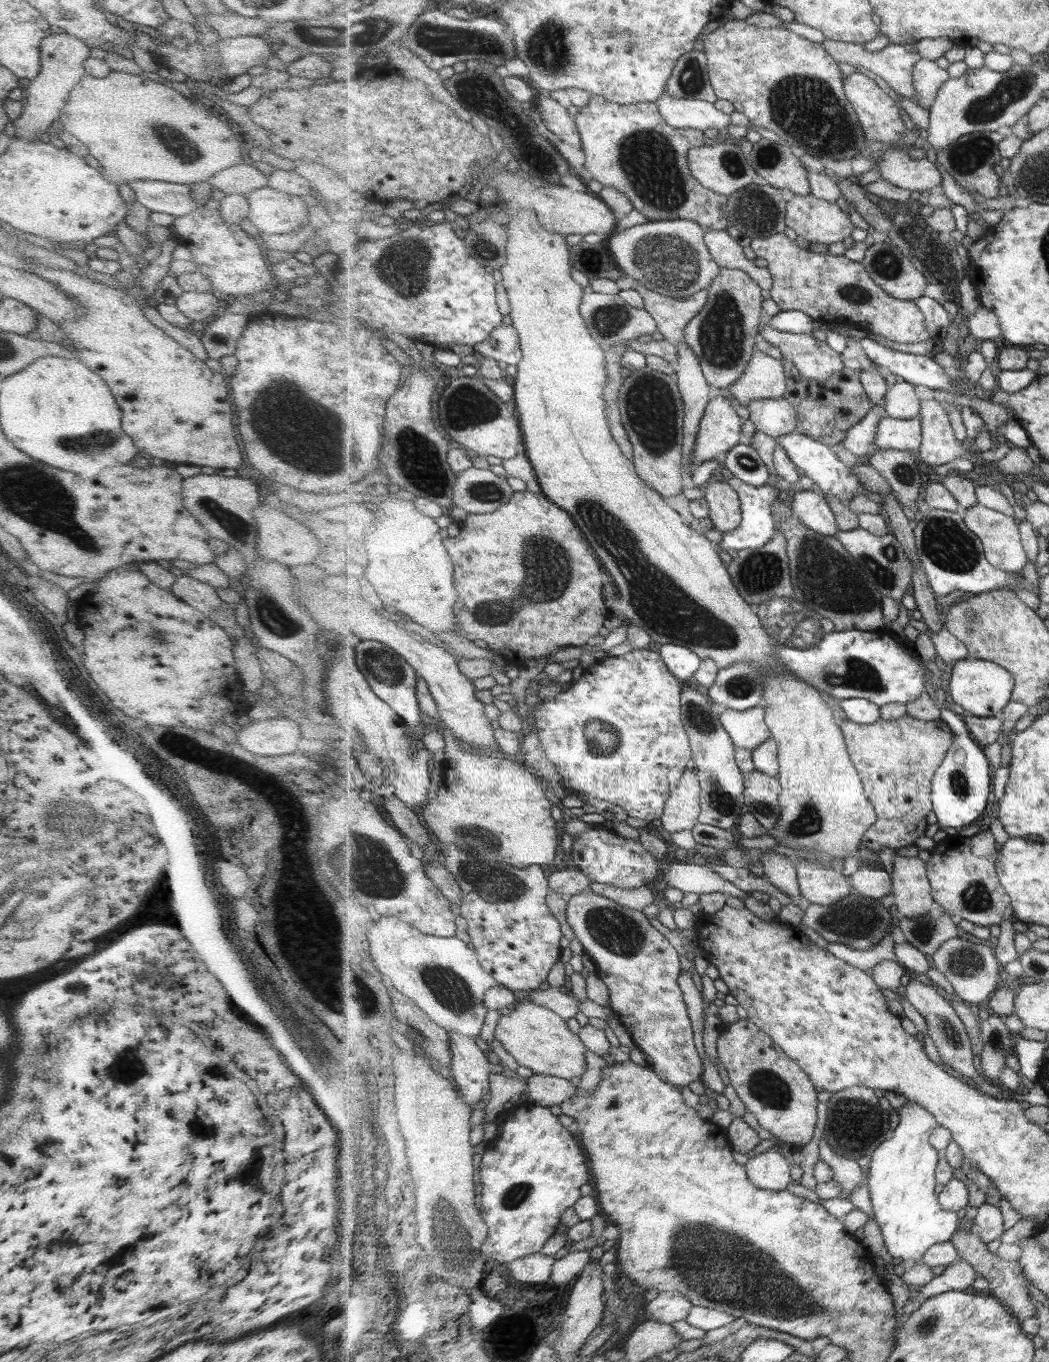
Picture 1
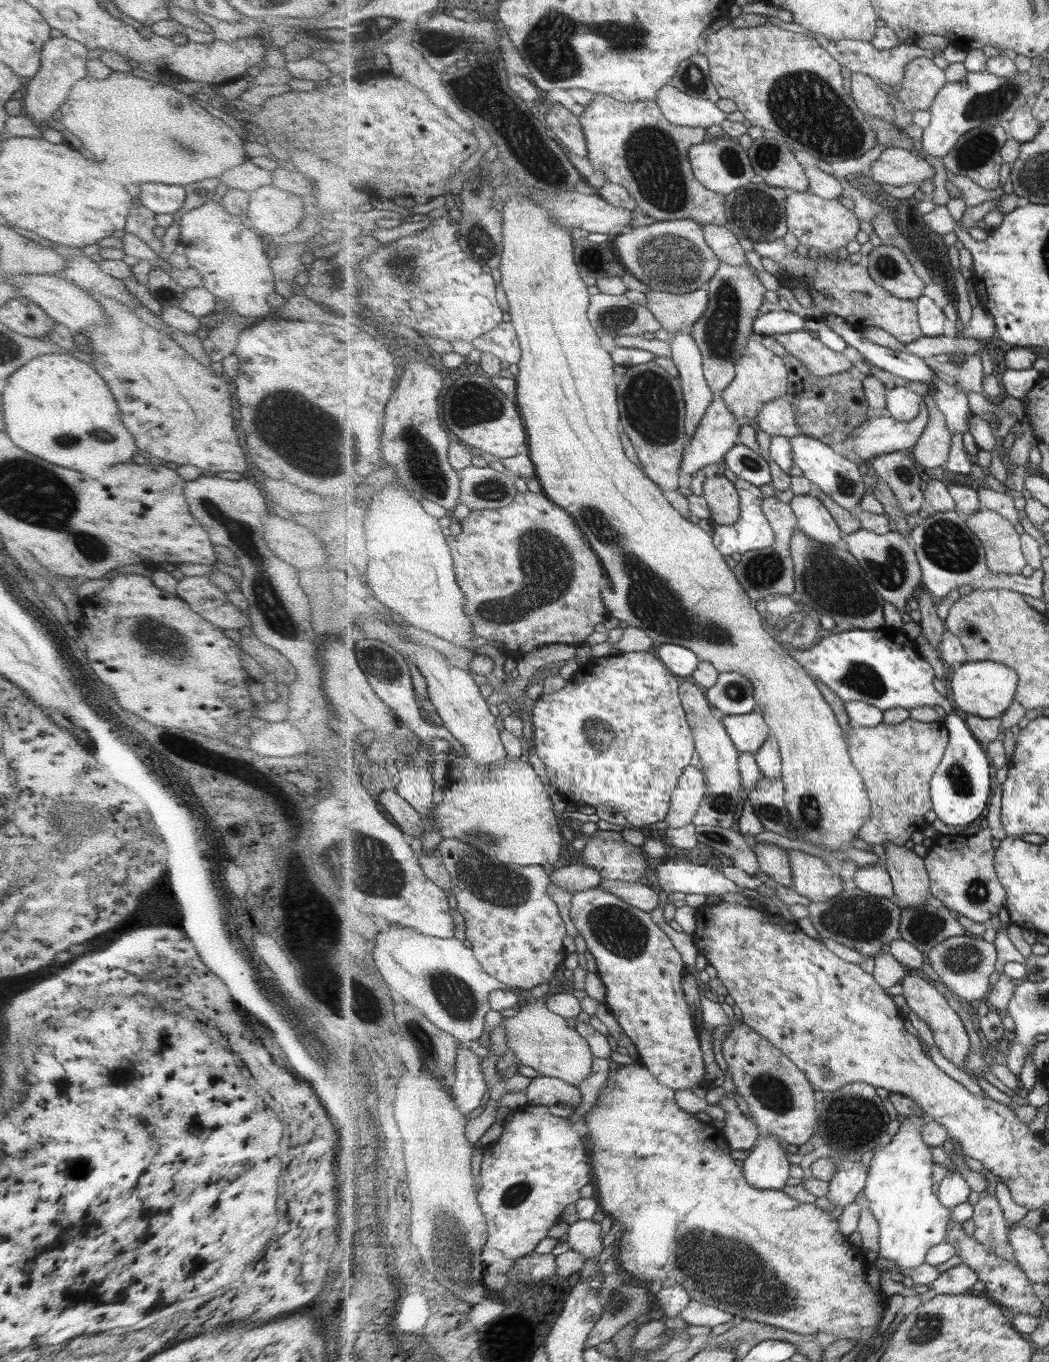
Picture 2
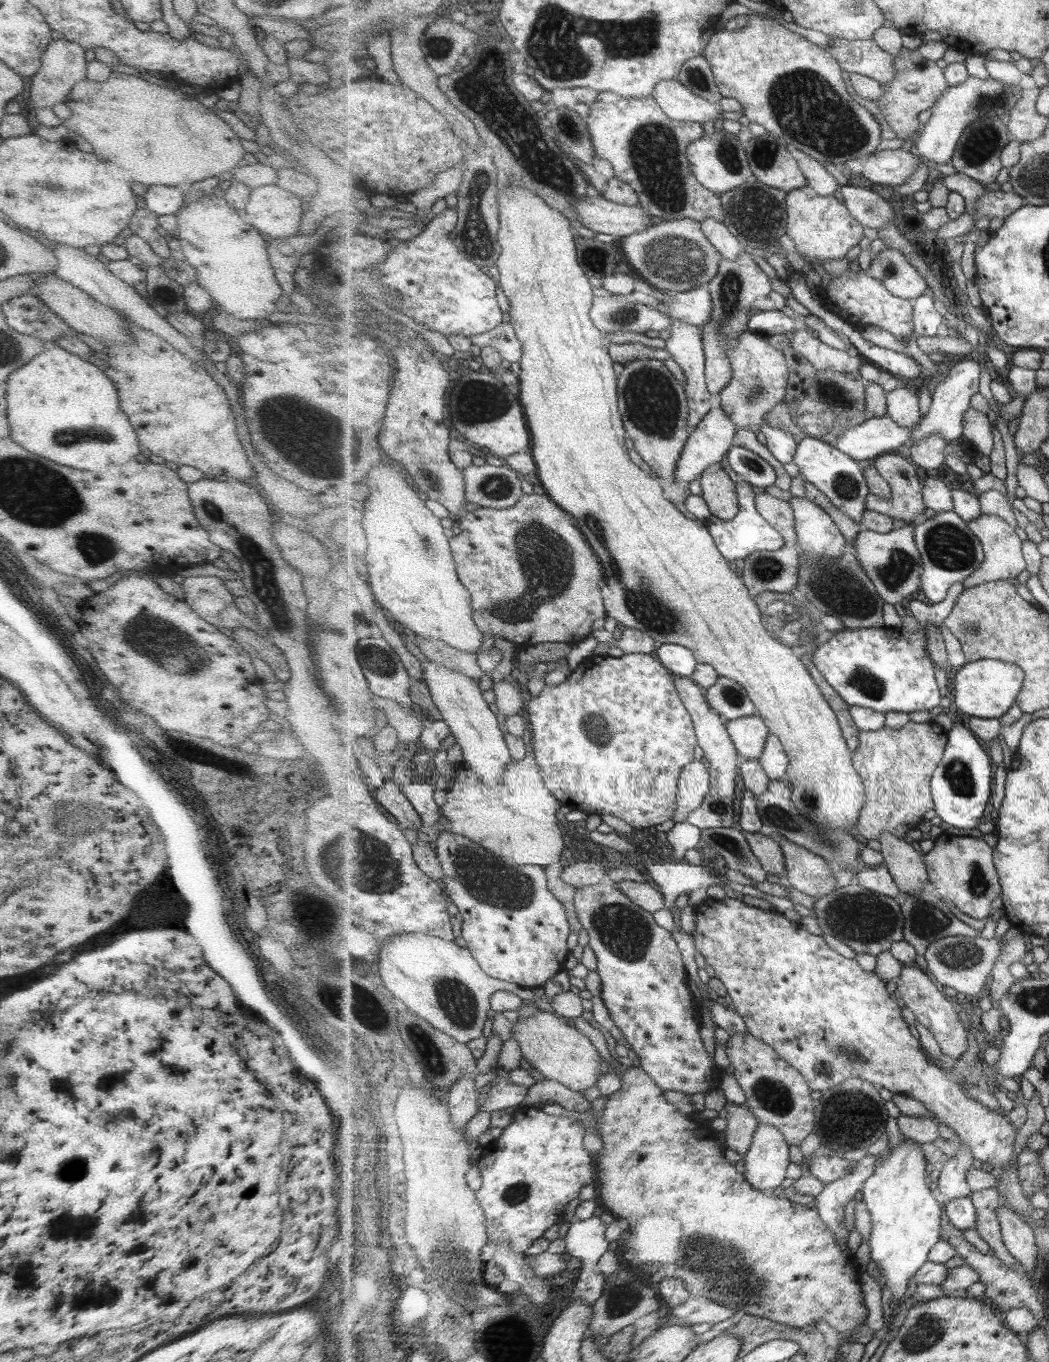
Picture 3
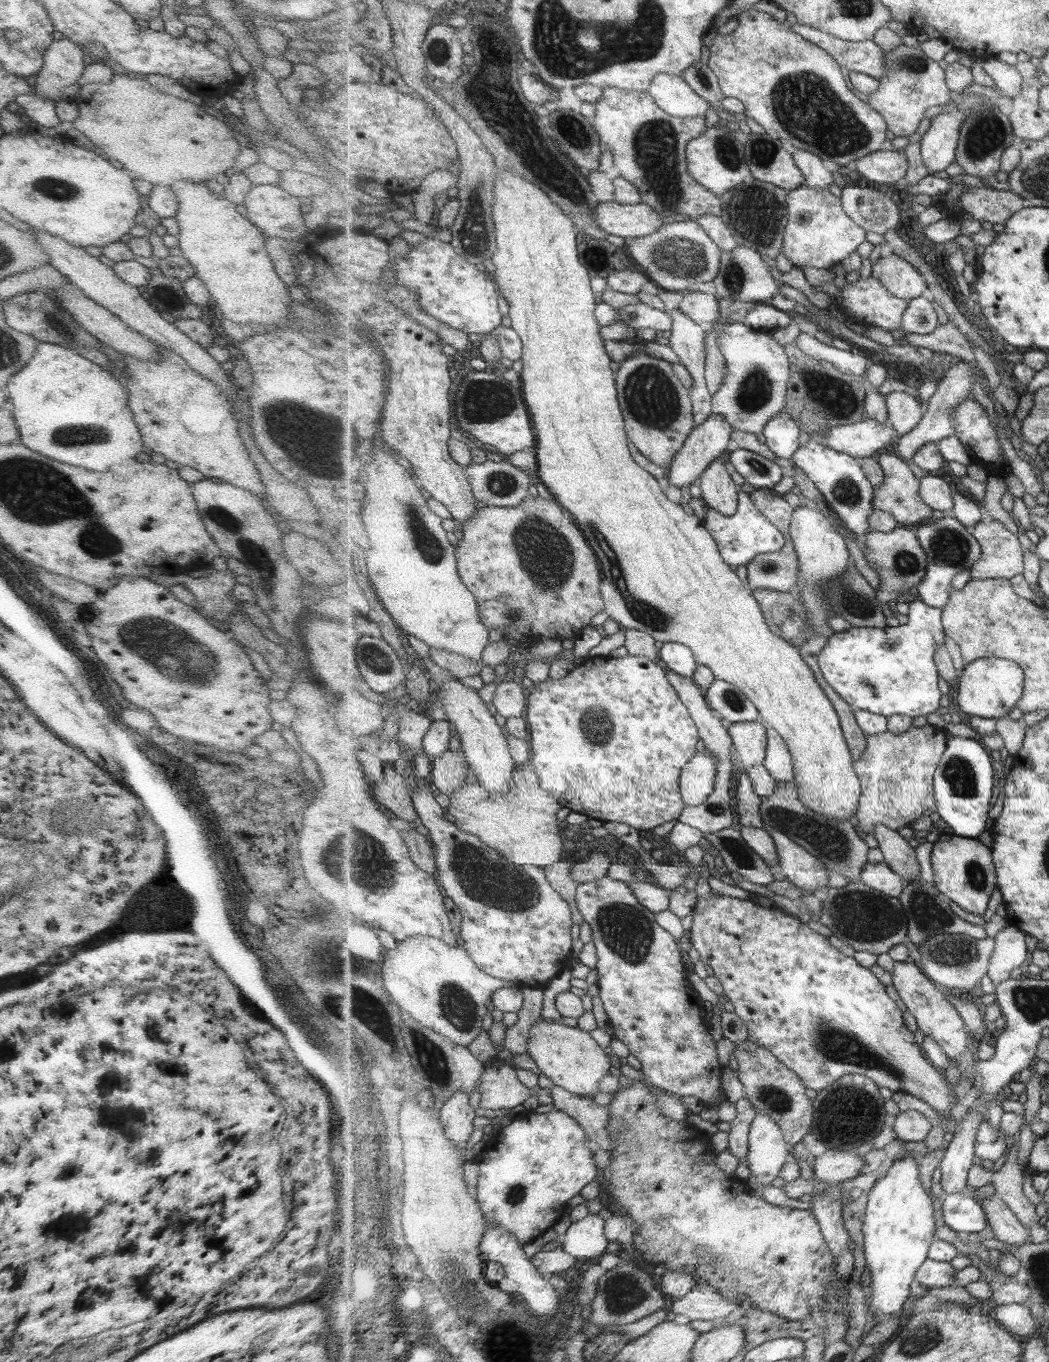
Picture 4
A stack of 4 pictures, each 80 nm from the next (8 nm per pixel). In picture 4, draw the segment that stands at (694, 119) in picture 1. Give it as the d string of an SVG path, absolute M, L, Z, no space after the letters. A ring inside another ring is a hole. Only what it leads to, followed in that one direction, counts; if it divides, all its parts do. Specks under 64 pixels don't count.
M658 74L652 80L649 93L663 111L678 118L705 117L714 109L713 104L699 96L679 75Z

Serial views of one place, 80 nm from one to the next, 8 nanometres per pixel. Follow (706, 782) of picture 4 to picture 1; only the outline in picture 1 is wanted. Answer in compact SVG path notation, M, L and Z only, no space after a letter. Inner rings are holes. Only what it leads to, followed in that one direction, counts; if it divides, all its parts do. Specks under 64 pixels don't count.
M685 769L679 786L670 794L660 822L669 833L693 830L702 813L702 786L693 769Z

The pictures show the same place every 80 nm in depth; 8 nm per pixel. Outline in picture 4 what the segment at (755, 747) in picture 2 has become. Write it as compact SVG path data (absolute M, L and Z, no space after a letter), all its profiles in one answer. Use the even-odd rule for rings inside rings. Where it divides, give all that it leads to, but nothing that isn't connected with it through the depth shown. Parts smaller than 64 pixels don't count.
M762 719L728 725L737 761L742 768L763 765L768 747L767 725Z

